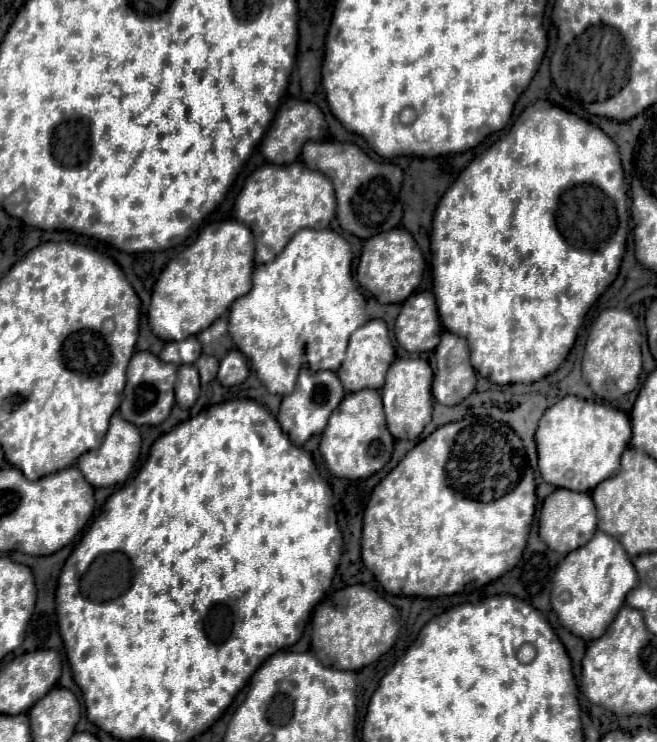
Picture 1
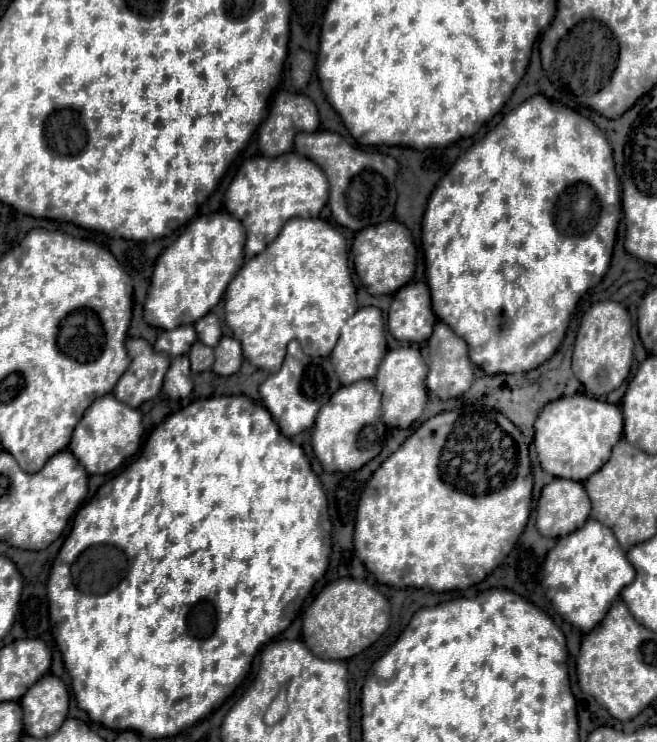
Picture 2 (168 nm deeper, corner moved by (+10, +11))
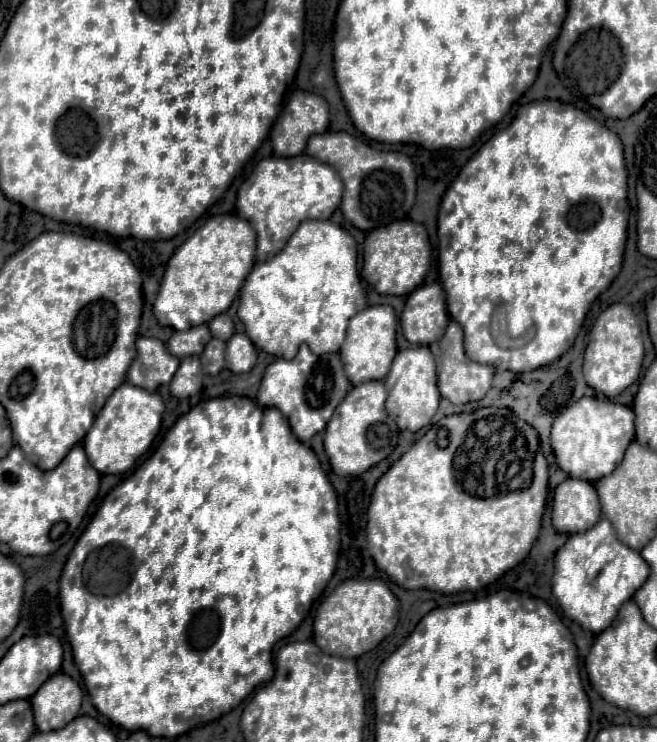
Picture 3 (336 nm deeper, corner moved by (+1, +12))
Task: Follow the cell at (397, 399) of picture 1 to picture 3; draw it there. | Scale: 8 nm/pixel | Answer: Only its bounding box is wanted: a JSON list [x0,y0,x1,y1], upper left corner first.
[385,346,439,432]

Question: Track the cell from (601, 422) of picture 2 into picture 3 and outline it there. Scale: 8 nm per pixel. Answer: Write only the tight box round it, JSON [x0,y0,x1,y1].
[551,398,635,482]

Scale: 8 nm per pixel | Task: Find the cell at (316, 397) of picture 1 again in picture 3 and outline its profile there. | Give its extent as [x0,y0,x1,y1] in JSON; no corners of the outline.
[257,344,351,442]

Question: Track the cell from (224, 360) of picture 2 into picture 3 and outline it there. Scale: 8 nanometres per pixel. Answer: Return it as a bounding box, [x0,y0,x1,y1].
[225,334,257,372]

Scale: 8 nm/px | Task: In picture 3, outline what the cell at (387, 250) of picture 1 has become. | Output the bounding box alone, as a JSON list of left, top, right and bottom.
[363,220,431,296]

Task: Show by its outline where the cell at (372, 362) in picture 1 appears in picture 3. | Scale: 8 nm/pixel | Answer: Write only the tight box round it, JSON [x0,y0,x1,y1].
[339,306,397,384]

